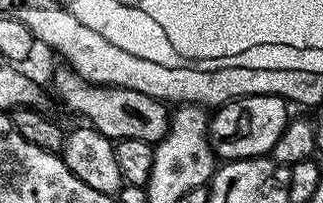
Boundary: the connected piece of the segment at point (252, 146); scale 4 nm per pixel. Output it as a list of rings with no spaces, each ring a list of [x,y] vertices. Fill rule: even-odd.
[[[274,94],[246,95],[217,108],[209,118],[209,139],[217,158],[232,162],[271,154],[290,118],[289,104]]]

